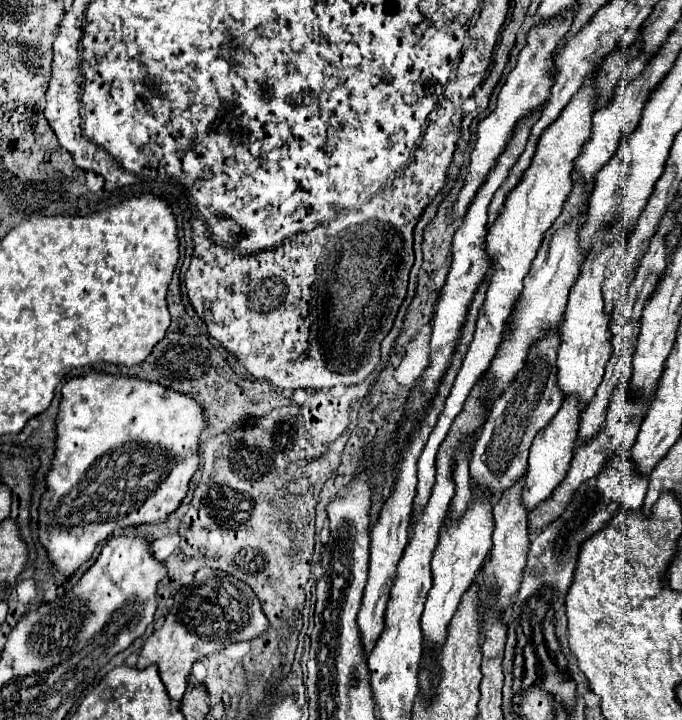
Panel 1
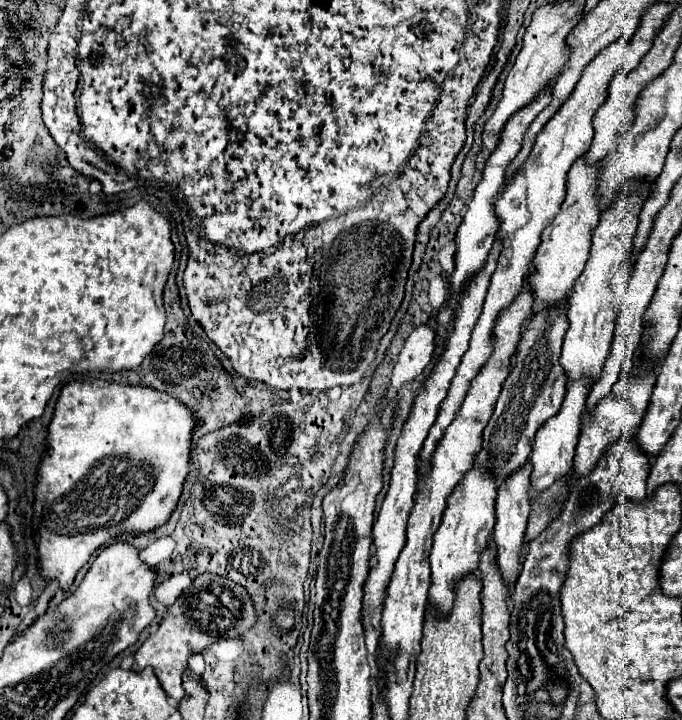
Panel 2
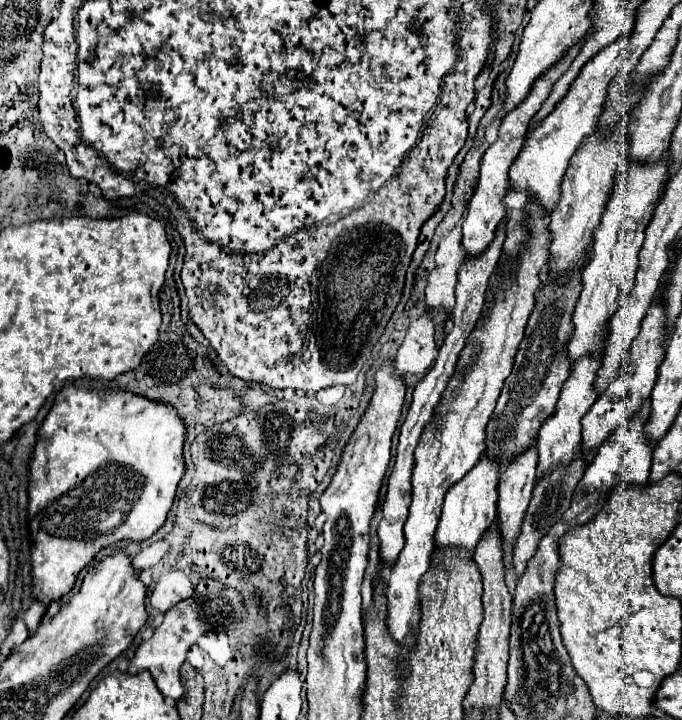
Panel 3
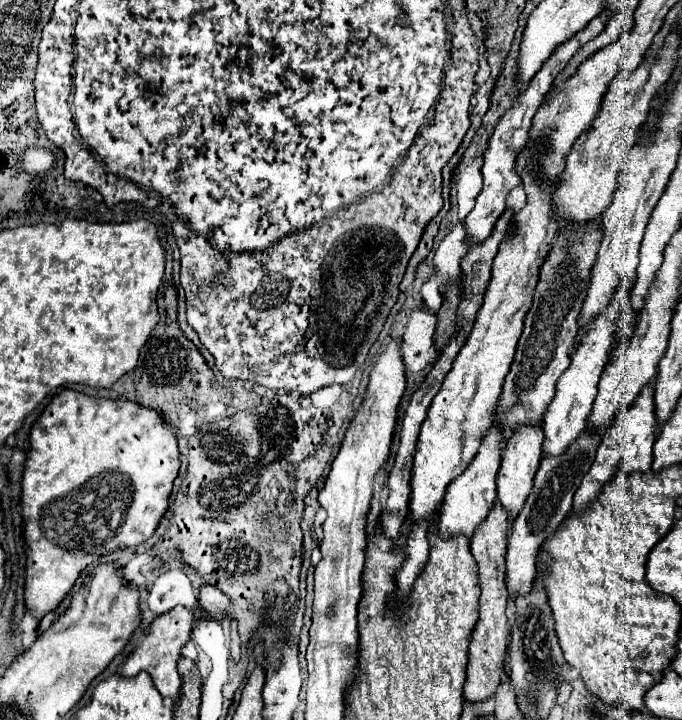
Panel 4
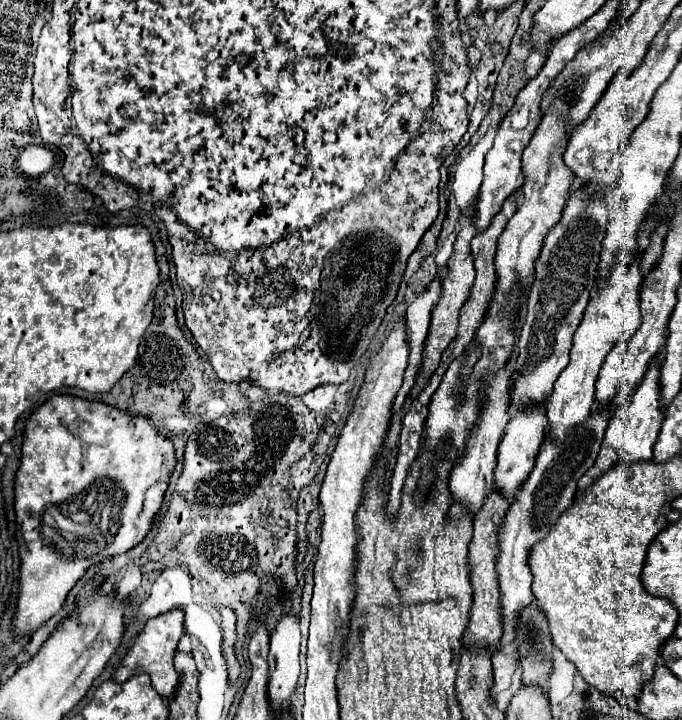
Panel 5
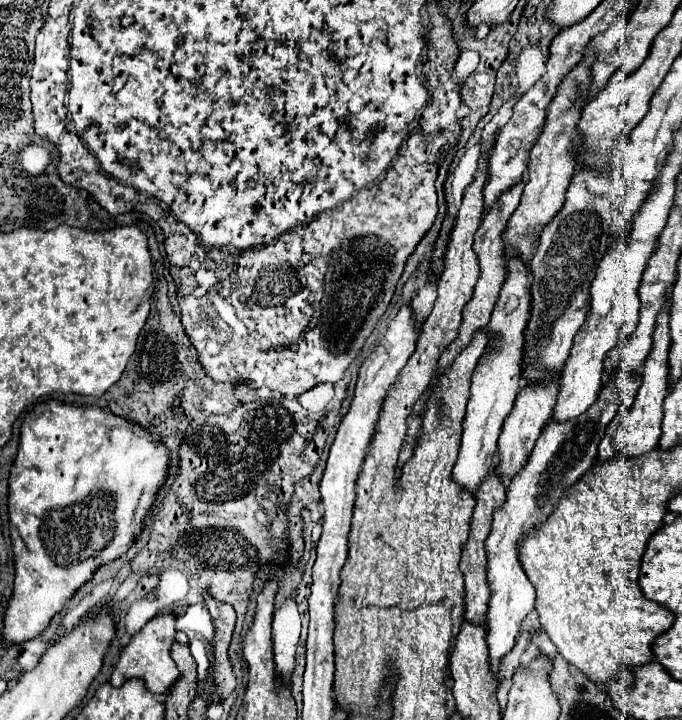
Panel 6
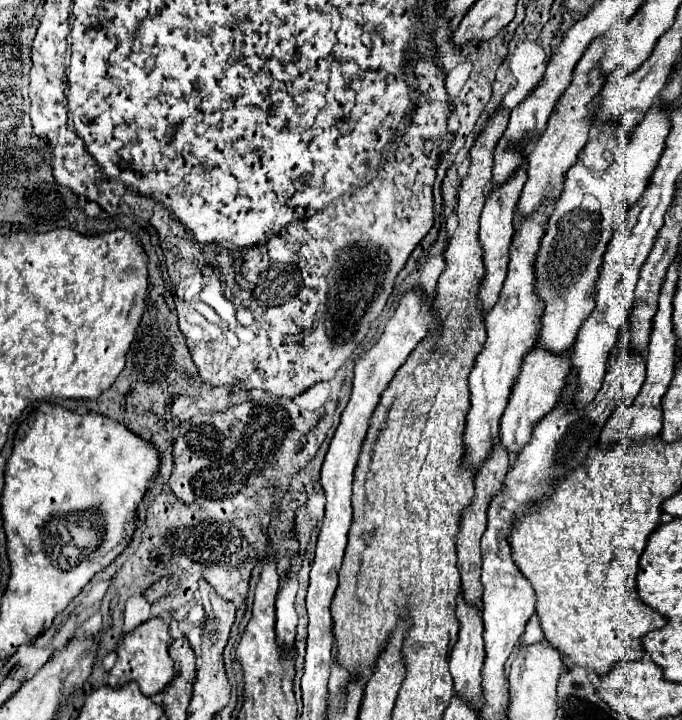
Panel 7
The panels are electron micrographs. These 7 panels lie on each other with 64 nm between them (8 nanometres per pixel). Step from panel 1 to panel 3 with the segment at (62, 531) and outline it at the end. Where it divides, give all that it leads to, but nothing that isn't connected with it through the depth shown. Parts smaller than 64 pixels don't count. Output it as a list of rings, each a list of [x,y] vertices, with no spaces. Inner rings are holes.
[[[68,384],[64,386],[54,400],[54,406],[50,410],[50,414],[46,416],[44,424],[38,430],[38,444],[34,450],[34,458],[30,462],[30,504],[28,504],[28,518],[30,518],[30,532],[32,532],[32,540],[34,540],[34,548],[32,548],[32,576],[34,576],[34,588],[32,594],[36,600],[42,602],[52,602],[62,598],[64,594],[68,594],[76,582],[78,572],[98,554],[100,548],[110,546],[118,540],[146,540],[150,538],[164,522],[166,516],[172,508],[178,484],[184,476],[186,464],[184,464],[184,440],[186,440],[186,422],[180,418],[178,410],[168,404],[168,402],[156,402],[150,400],[142,394],[134,394],[128,390],[114,390],[114,388],[82,388],[82,386],[74,386]]]

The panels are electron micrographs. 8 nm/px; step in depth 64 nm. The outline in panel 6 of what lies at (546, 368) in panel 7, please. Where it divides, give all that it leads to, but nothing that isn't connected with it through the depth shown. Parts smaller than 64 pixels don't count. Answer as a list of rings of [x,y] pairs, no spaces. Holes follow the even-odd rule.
[[[552,380],[552,384],[544,384],[544,388],[522,388],[518,392],[514,408],[508,414],[508,420],[504,420],[502,434],[498,438],[498,456],[500,456],[500,460],[494,468],[494,474],[500,476],[504,482],[512,480],[526,466],[526,462],[528,462],[528,458],[534,450],[536,440],[540,438],[546,422],[552,416],[552,404],[554,402],[556,402],[556,380]]]

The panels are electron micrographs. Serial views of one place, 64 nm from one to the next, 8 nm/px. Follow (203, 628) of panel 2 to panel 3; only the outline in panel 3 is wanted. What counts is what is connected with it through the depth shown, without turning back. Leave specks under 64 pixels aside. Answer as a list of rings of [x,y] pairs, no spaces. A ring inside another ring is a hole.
[[[202,578],[198,582],[196,590],[194,590],[194,596],[174,604],[164,614],[164,620],[154,630],[152,638],[142,642],[136,648],[136,654],[130,660],[128,672],[136,674],[140,670],[150,670],[150,674],[154,676],[160,692],[164,696],[180,700],[182,694],[184,694],[184,688],[180,684],[180,666],[184,664],[190,648],[194,644],[198,644],[198,638],[208,634],[208,632],[226,632],[226,630],[238,626],[240,618],[244,618],[246,614],[248,612],[246,612],[246,606],[244,606],[244,598],[236,588],[224,586],[222,582],[212,580],[212,578]]]

